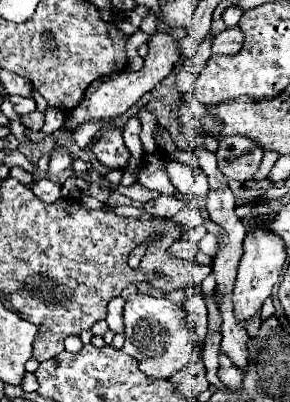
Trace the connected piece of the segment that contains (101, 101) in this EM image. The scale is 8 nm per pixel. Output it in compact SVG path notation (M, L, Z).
M156 31L156 35L148 41L148 57L144 59L144 67L138 73L120 71L116 75L108 75L108 77L102 77L102 79L90 83L90 87L84 93L84 99L78 103L78 107L74 107L70 119L66 121L66 129L74 131L80 123L100 121L100 119L108 119L108 117L114 119L114 117L122 115L142 95L152 91L174 69L176 61L178 61L178 41L174 37L170 37L170 35L166 35L166 33Z

